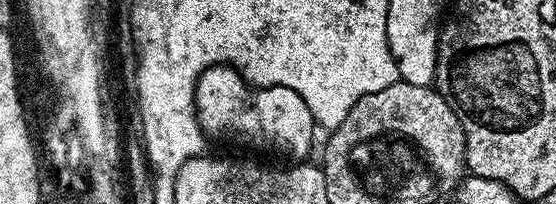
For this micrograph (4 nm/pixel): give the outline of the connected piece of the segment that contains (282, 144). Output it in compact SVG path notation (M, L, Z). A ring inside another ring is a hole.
M215 65L201 72L195 87L193 105L197 109L197 122L202 133L210 138L222 137L237 145L250 145L253 149L274 149L277 153L290 153L293 159L305 159L313 145L315 122L311 107L291 87L259 89L244 81L236 69Z

